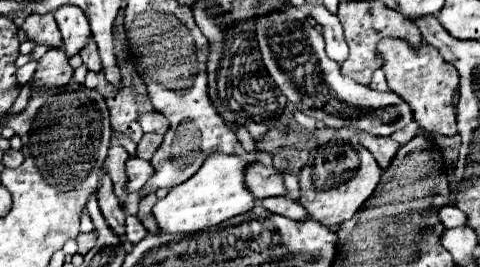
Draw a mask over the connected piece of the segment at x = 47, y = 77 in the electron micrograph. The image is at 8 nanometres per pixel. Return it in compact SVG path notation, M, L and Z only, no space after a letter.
M64 49L46 51L46 55L38 61L36 73L32 77L32 87L36 89L56 89L64 87L72 81L72 67L68 65L68 57Z

